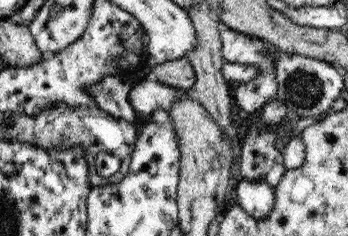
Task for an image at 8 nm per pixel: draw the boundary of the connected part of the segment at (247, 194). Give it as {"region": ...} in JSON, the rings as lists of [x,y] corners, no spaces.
{"region":[[[240,179],[236,186],[237,200],[246,213],[261,219],[267,217],[274,204],[274,187],[266,179]]]}

